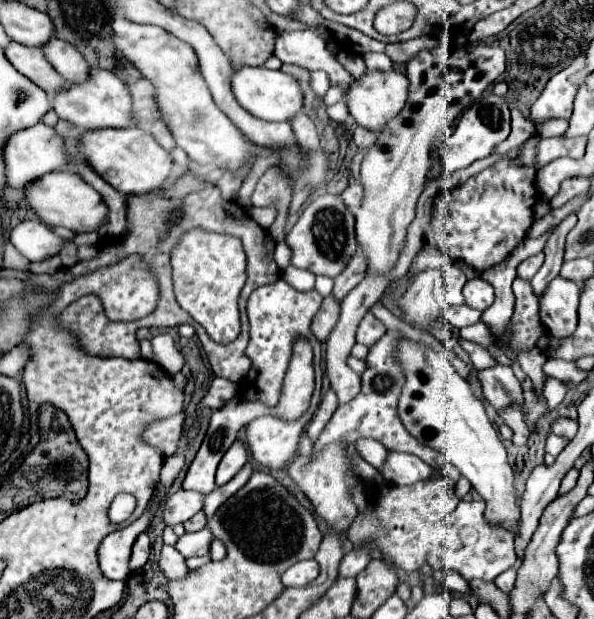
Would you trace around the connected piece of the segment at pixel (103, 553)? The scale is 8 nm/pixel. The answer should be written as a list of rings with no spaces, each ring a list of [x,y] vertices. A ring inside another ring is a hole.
[[[146,509],[146,513],[140,519],[136,519],[136,523],[104,537],[104,541],[98,549],[98,561],[100,561],[102,573],[108,579],[126,581],[130,577],[130,567],[128,567],[130,549],[138,537],[138,533],[150,525],[150,519],[152,519],[152,513],[150,513],[150,509]]]

